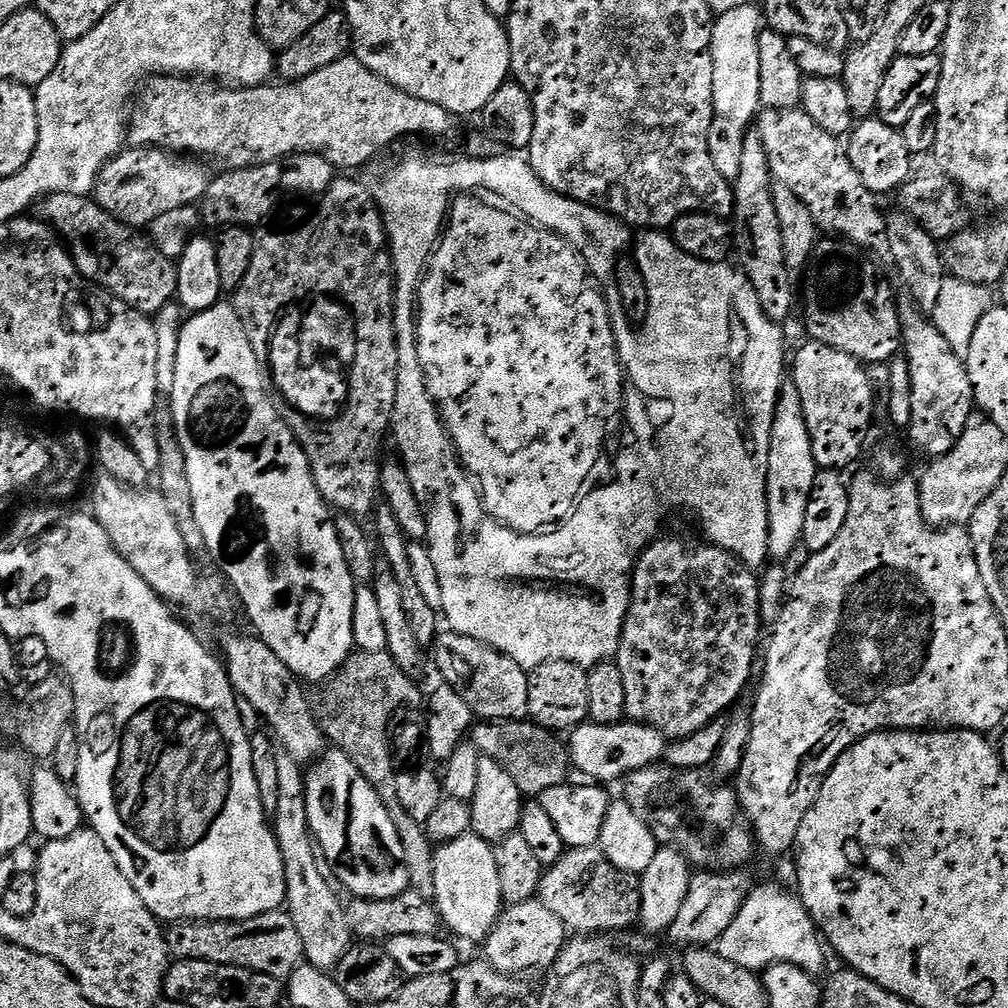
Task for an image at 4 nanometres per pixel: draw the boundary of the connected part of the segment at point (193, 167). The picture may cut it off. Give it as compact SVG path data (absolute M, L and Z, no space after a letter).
M128 146L112 157L98 174L94 199L96 205L109 212L119 224L144 230L170 210L190 208L203 201L210 179L210 173L203 166L199 159L185 158L163 148Z

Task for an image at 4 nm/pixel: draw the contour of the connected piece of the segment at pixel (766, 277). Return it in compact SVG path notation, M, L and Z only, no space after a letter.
M748 130L744 134L742 146L742 174L734 181L734 217L740 227L740 236L744 245L740 248L739 267L748 276L754 286L754 294L758 294L758 302L762 310L771 320L784 322L792 312L792 303L797 303L798 296L792 293L793 273L788 270L784 261L782 232L778 226L778 214L774 206L772 190L774 181L772 171L768 168L768 155L759 131Z

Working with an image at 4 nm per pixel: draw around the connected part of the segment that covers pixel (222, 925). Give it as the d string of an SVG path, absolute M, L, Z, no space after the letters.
M284 910L258 914L249 920L182 920L167 929L166 939L169 953L176 960L205 960L242 966L270 974L281 982L287 981L305 959L298 926L294 926Z

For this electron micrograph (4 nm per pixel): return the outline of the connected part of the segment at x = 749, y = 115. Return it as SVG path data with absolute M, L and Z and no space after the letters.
M755 3L719 13L712 26L712 106L716 116L751 125L761 111L760 71L758 70L758 38L762 31L762 12Z

